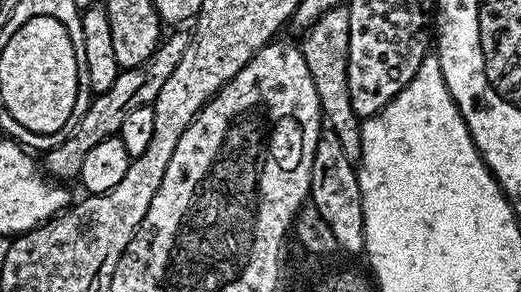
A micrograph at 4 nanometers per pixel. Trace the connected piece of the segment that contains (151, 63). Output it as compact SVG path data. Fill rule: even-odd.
M186 30L171 31L174 33L171 36L169 33L143 64L135 68L121 69L116 82L112 82L110 89L106 92L97 93L93 97L94 100L89 101L89 108L83 114L83 120L79 122L78 128L73 129L71 136L63 144L56 145L54 149L45 153L45 171L55 181L67 182L66 180L72 179L73 176L75 179L81 173L84 158L88 158L88 150L92 150L92 146L98 145L99 142L104 142L104 138L121 133L122 123L128 115L128 110L136 110L145 104L153 105L154 99L160 94L160 89L164 86L164 82L168 82L172 70L176 70L180 58L184 58L184 50L188 50L190 45L191 33L182 31Z

